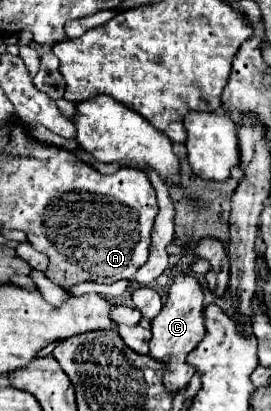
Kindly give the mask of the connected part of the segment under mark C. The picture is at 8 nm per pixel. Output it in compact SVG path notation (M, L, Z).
M179 275L171 287L169 287L169 297L167 303L163 305L161 313L153 319L151 323L153 337L149 341L149 355L153 359L159 359L165 365L165 375L163 383L171 393L179 393L185 389L195 373L191 365L185 363L187 355L193 351L193 347L199 345L199 339L205 335L205 325L203 325L203 287L201 283L191 277L191 275Z

